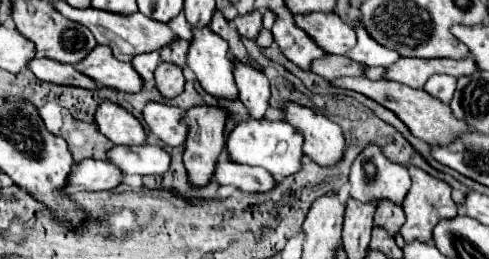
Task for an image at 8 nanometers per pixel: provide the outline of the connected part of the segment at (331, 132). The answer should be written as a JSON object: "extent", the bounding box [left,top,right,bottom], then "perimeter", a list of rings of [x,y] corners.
{"extent":[284,102,344,166],"perimeter":[[[284,102],[284,122],[290,122],[304,136],[304,152],[320,166],[336,164],[344,154],[344,136],[338,124],[318,116],[312,108],[298,102]]]}

